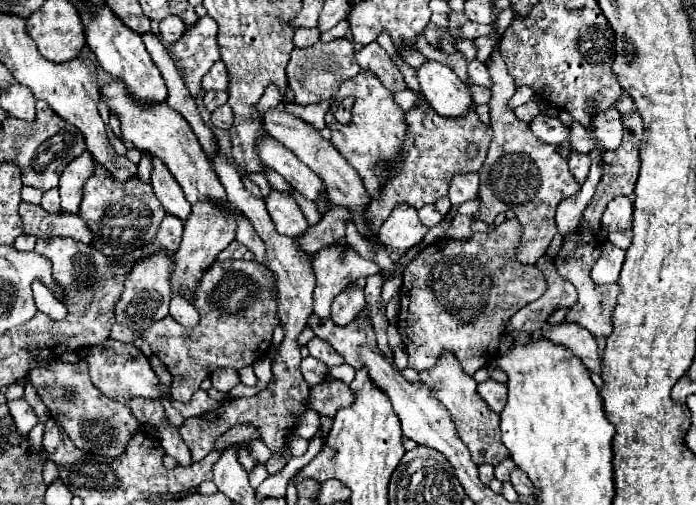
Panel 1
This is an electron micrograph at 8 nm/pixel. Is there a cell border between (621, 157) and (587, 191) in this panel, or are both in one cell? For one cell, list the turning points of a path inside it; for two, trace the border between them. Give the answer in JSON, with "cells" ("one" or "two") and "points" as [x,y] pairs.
{"cells":"two","points":[[579,229],[585,209],[593,200],[596,188],[601,180],[602,169],[600,162],[606,150]]}

